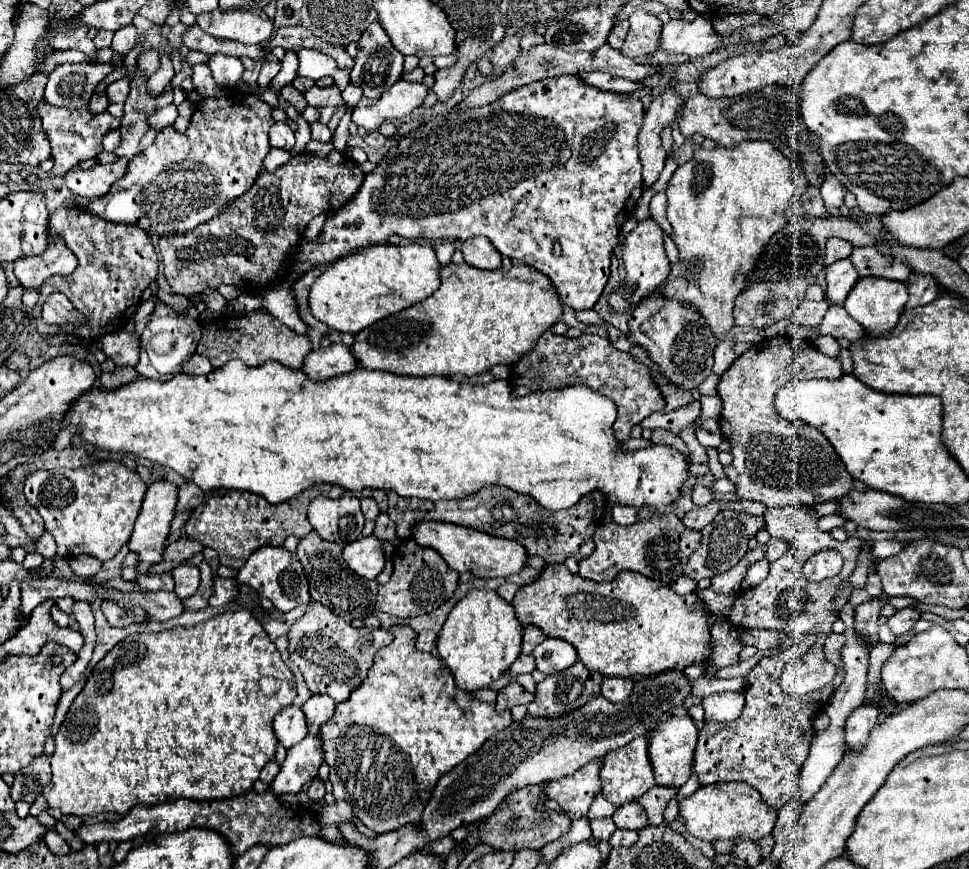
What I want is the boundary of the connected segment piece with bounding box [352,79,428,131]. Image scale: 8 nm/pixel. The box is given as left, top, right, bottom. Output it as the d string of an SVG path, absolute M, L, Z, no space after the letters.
M400 79L396 85L386 89L386 93L382 93L378 103L372 107L356 107L352 111L352 121L366 131L376 131L384 121L402 121L408 117L412 109L422 105L426 93L428 89L424 83L410 83Z

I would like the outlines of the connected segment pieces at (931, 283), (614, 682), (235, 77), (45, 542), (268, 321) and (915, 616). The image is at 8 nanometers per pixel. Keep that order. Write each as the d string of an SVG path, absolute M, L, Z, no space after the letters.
M912 273L910 281L908 281L908 291L910 291L910 299L906 303L906 309L912 309L912 307L932 303L940 293L940 285L932 275Z
M606 677L602 681L602 697L606 697L612 703L624 701L632 693L632 681L626 677Z
M210 55L208 67L212 69L216 83L220 83L222 87L234 87L242 79L244 71L242 61L230 55Z
M44 533L44 535L36 541L34 551L40 553L44 559L54 559L54 555L56 555L56 543L54 543L52 535L50 535L50 533Z
M260 309L242 317L222 317L202 325L202 339L198 343L198 353L210 359L212 367L218 369L226 365L230 359L240 359L248 367L260 367L266 361L278 361L288 369L300 369L306 353L312 349L312 343L306 335L298 335L278 319L274 319L268 311Z
M906 607L906 609L896 611L896 615L888 619L888 627L892 629L894 635L902 635L910 631L918 619L920 619L920 611L914 607Z

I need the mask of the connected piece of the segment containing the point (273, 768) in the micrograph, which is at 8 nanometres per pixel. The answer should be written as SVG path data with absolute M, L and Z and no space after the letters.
M270 761L270 763L262 769L262 773L260 773L260 781L266 783L266 785L270 785L270 783L274 781L274 777L278 775L278 771L280 771L280 765L278 765L276 761Z

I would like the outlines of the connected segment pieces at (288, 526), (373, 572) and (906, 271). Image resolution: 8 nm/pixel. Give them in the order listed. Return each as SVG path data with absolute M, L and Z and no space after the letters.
M324 483L324 485L314 485L314 487L306 489L304 493L300 493L298 497L294 497L286 503L270 505L264 497L250 493L250 491L218 489L214 493L210 493L202 505L196 507L194 515L186 523L186 535L188 535L188 539L200 541L204 547L214 549L224 567L240 569L248 561L248 557L260 547L284 545L284 539L288 535L294 535L298 539L306 537L312 531L312 525L306 515L310 501L318 495L340 497L342 493L344 493L344 489L340 489L338 485Z
M374 535L362 537L344 547L344 561L364 579L376 579L384 569L384 545Z
M870 247L854 249L850 261L854 261L854 267L858 269L860 277L874 275L874 277L884 277L894 281L906 281L908 275L912 273L908 265L898 263L892 257L882 255L878 249L870 249Z

